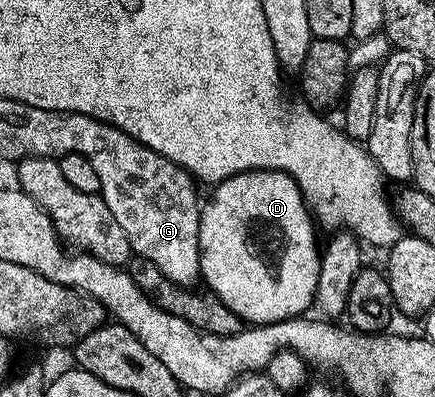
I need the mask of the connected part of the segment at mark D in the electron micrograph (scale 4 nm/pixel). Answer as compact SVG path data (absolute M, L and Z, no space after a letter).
M239 170L231 178L223 178L217 183L214 195L210 199L205 199L204 205L200 210L200 232L198 233L198 251L200 252L200 268L202 269L200 278L208 287L210 293L215 294L236 316L240 316L243 323L255 326L267 326L280 320L296 318L307 313L309 306L315 305L314 293L316 284L320 276L320 264L322 256L320 253L320 242L314 235L315 219L312 217L311 207L308 205L307 195L298 186L298 180L291 174L285 174L283 170Z

